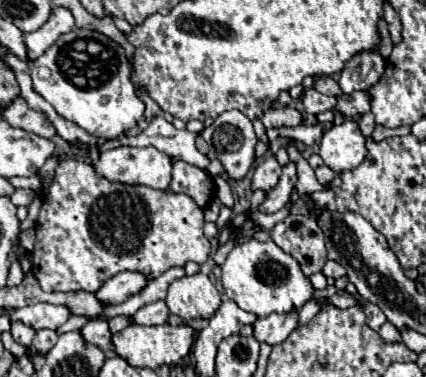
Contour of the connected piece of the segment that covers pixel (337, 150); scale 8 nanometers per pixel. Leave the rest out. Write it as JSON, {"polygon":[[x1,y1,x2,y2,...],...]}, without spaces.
{"polygon":[[346,119,344,123,324,131,320,157,336,173,358,167,366,157,366,137,362,137,358,123,354,119]]}

